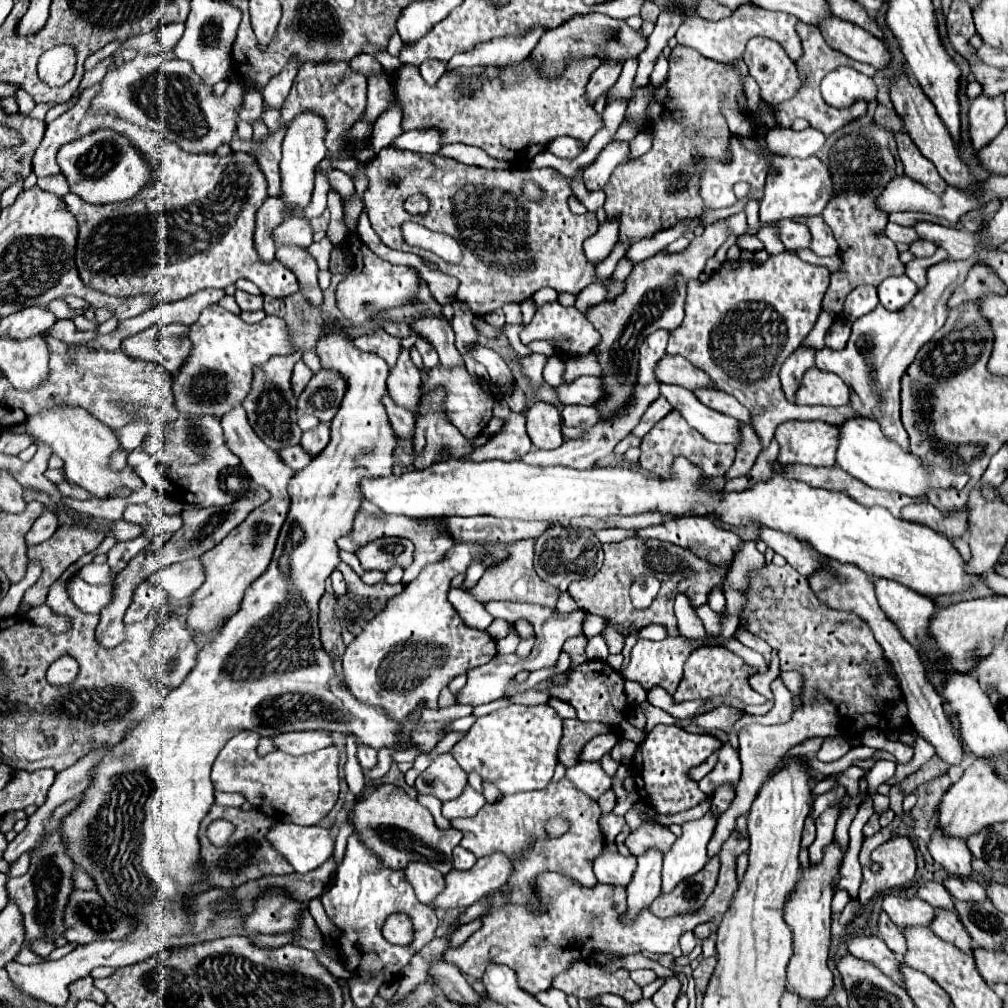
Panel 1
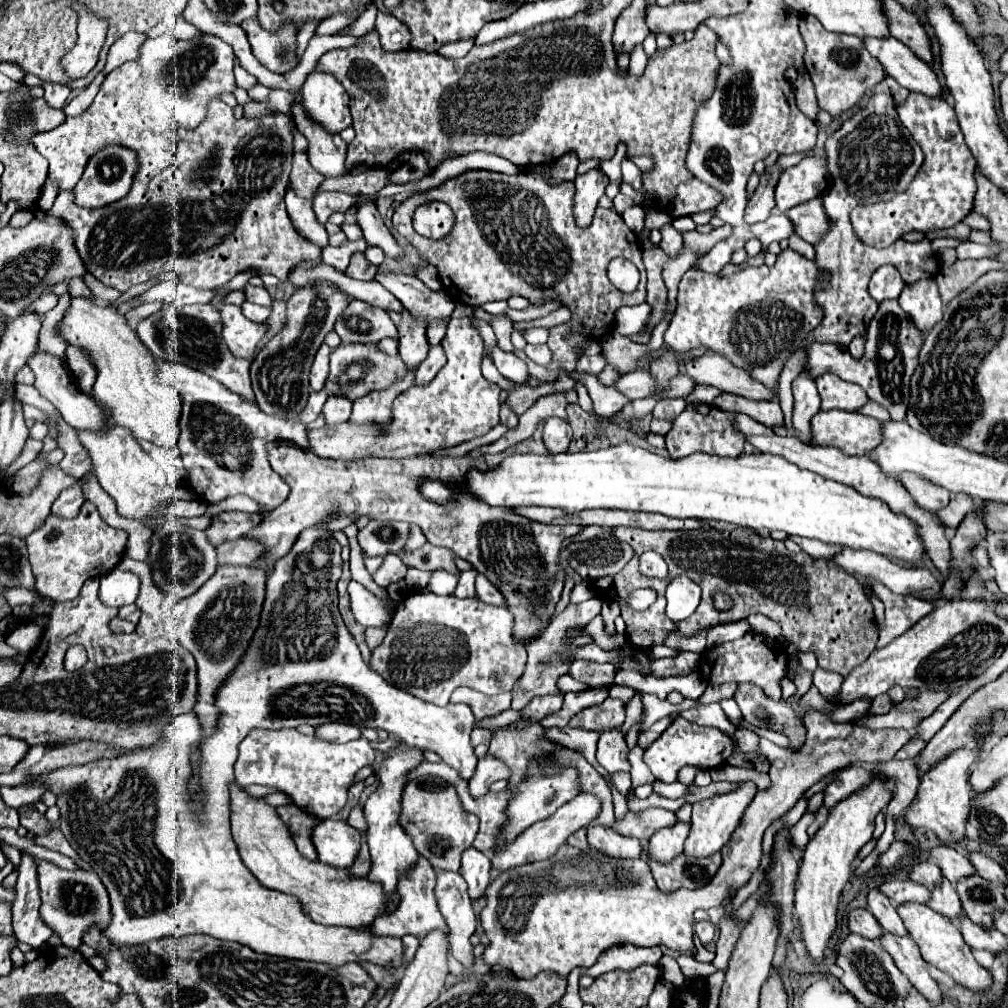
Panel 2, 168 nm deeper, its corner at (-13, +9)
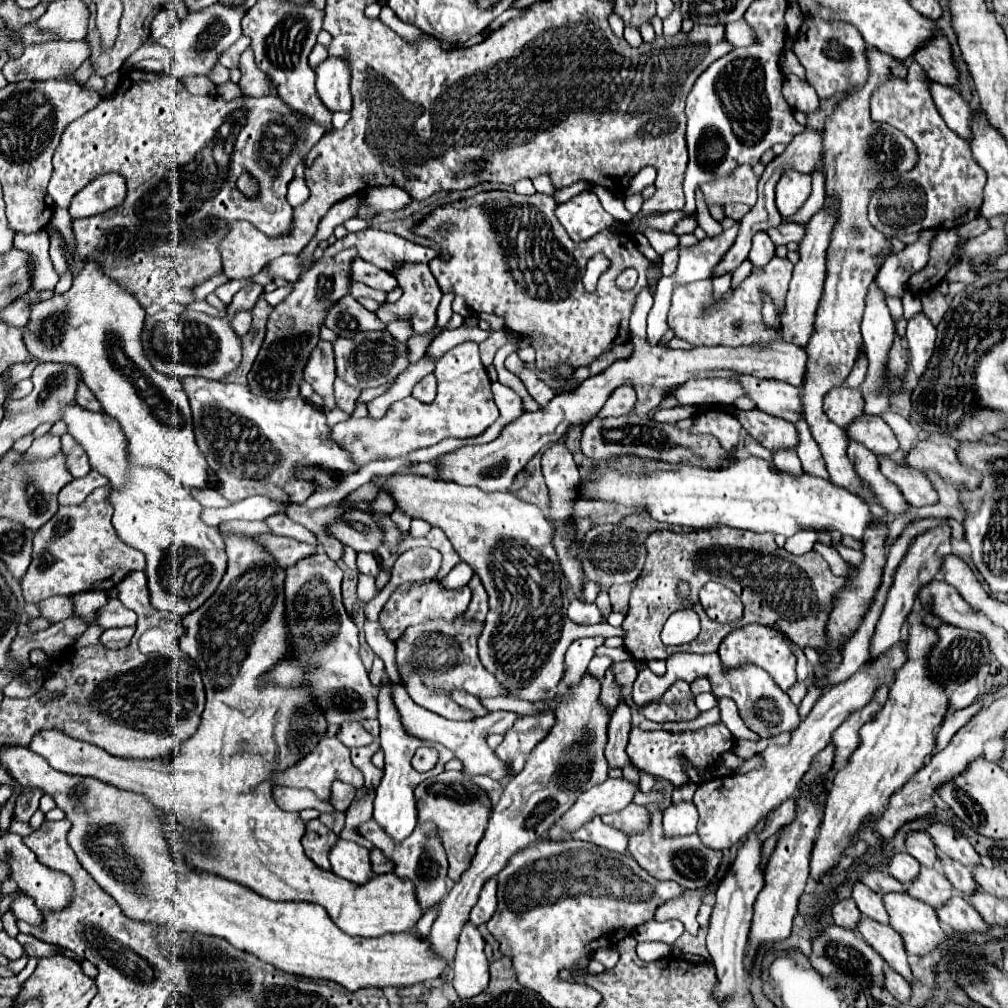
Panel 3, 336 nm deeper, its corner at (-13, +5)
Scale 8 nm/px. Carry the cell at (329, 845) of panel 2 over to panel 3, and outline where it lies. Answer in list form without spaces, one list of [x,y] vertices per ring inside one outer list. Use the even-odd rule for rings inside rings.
[[[337,838],[329,850],[329,862],[331,870],[349,882],[365,884],[369,878],[373,878],[369,850],[351,840]]]

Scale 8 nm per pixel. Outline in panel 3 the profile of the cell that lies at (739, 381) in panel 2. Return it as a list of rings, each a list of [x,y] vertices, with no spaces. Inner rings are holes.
[[[739,374],[735,382],[741,382],[745,394],[755,402],[755,406],[771,416],[785,418],[789,422],[797,422],[801,416],[801,394],[799,388],[779,382],[779,380],[765,380],[755,378],[749,374]]]

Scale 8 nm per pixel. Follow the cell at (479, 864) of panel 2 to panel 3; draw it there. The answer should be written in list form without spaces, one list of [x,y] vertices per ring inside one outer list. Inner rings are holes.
[[[491,878],[491,880],[487,880],[487,884],[483,884],[479,900],[477,900],[477,904],[473,906],[473,910],[469,914],[469,920],[475,926],[487,922],[493,916],[495,906],[497,906],[497,880]]]

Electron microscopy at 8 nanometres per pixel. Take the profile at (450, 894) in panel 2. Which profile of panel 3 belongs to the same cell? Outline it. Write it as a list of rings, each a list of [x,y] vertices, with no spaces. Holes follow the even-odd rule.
[[[467,922],[459,936],[457,956],[455,956],[455,968],[453,968],[453,986],[459,994],[459,998],[471,998],[479,992],[483,992],[489,984],[489,966],[487,956],[483,952],[483,936]]]

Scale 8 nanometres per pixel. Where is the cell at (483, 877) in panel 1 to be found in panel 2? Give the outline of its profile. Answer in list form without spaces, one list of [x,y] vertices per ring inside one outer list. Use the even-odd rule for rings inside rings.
[[[581,792],[577,794],[571,802],[567,802],[565,806],[561,806],[551,818],[547,818],[545,822],[537,822],[535,826],[527,828],[515,842],[511,842],[511,846],[495,852],[493,856],[493,870],[509,870],[513,866],[523,866],[527,862],[535,862],[535,860],[547,860],[555,854],[555,850],[567,842],[567,838],[571,834],[575,834],[577,830],[589,826],[597,816],[599,816],[599,810],[601,810],[601,798],[597,798],[595,794],[587,794],[587,792]]]

